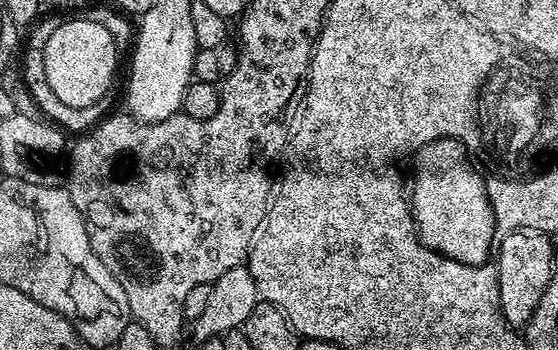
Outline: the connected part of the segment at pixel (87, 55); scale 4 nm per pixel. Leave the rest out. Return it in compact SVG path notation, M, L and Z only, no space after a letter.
M77 16L71 22L59 21L55 25L52 36L48 36L42 49L44 56L44 76L48 76L48 88L56 92L60 104L68 104L72 108L88 108L97 106L103 101L102 97L110 90L114 82L114 73L118 70L120 51L112 40L112 35L101 24L92 23L83 16Z

